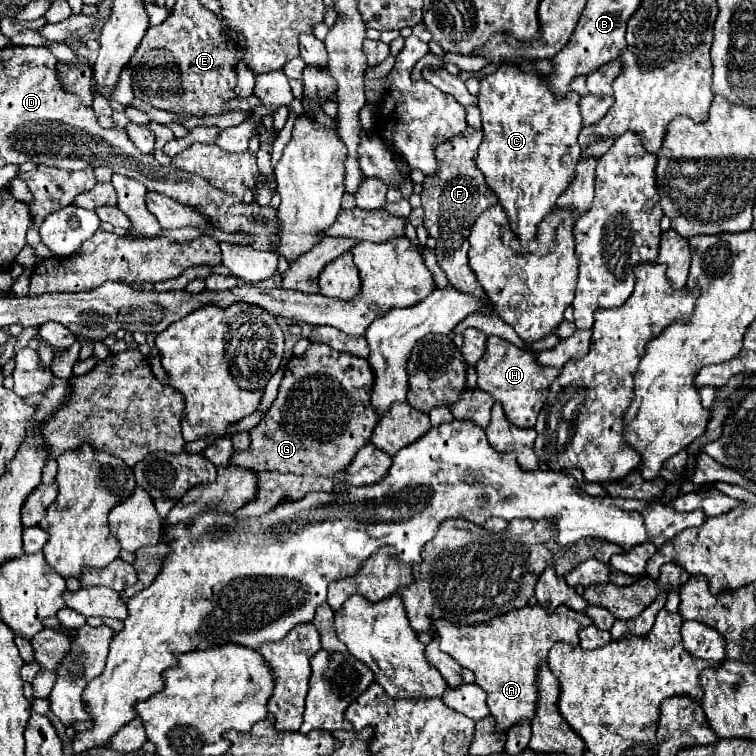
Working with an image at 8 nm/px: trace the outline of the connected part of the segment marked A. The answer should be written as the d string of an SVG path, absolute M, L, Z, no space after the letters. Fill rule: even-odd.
M540 604L510 610L484 624L458 626L446 620L432 620L432 628L440 640L440 650L450 654L462 668L470 668L476 684L486 692L486 704L496 720L498 732L506 732L518 720L532 720L536 708L536 672L538 662L548 658L548 650L556 642L578 646L582 622L578 614L548 614Z

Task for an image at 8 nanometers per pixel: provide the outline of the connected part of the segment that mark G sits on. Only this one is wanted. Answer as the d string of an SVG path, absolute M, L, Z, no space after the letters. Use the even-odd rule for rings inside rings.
M310 344L302 358L292 360L294 370L286 370L278 398L266 412L266 418L250 430L252 446L244 452L234 452L230 460L232 466L240 466L254 472L276 470L276 472L292 472L292 474L316 474L316 476L332 476L344 470L354 454L370 442L372 430L378 424L378 414L374 414L374 406L370 404L370 390L374 386L374 374L370 370L368 360L352 356L348 352L338 352L326 344Z

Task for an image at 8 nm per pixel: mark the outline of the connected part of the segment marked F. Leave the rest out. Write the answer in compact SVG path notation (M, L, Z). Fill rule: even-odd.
M466 128L462 134L456 134L454 138L438 144L434 148L434 154L438 158L438 172L426 176L424 190L422 190L422 208L426 212L424 226L428 228L428 234L436 238L436 258L438 266L446 272L450 284L458 290L466 290L468 294L476 294L478 298L484 298L484 290L476 280L476 274L468 266L468 236L470 226L474 224L474 218L482 214L486 208L498 204L496 194L488 188L484 176L476 168L476 156L478 146L482 142L482 130Z

